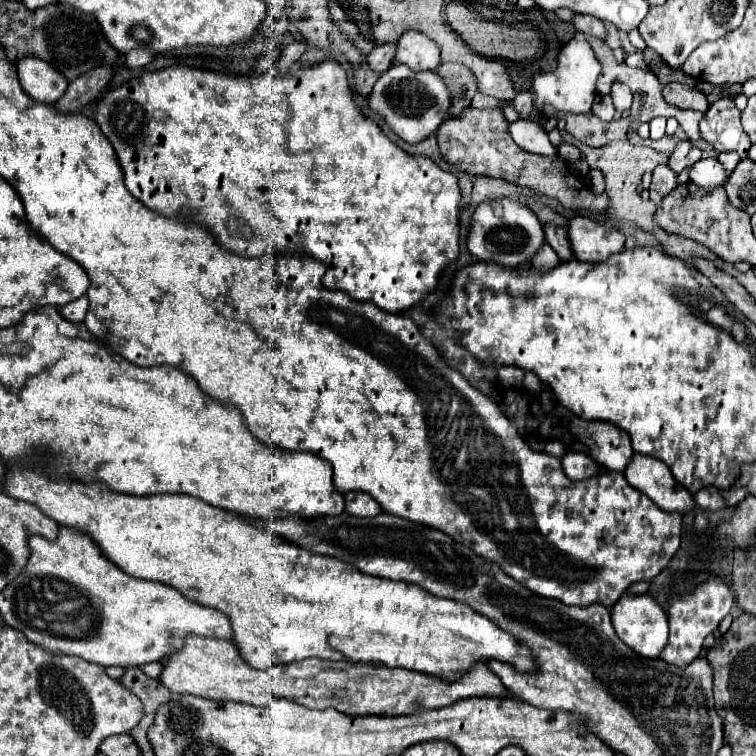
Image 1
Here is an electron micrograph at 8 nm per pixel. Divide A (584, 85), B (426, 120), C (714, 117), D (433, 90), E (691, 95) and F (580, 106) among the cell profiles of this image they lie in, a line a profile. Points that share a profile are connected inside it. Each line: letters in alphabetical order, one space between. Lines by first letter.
A F
B D
C
E

